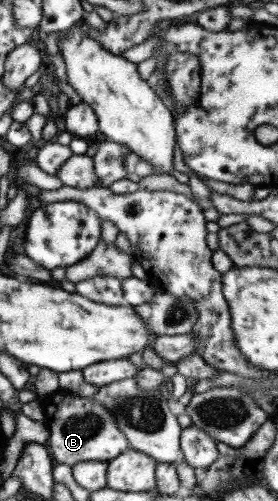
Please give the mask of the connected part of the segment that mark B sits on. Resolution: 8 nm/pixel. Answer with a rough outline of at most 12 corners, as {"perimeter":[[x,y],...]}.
{"perimeter":[[91,398],[45,410],[54,464],[107,462],[128,450],[111,413]]}

